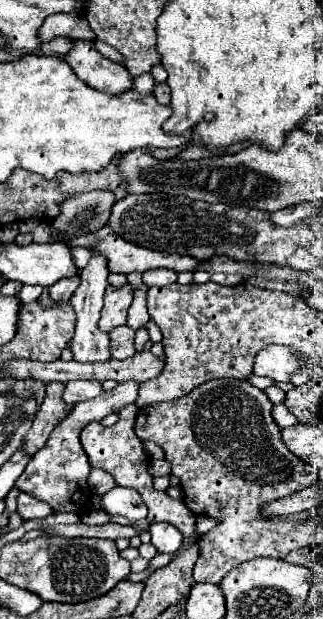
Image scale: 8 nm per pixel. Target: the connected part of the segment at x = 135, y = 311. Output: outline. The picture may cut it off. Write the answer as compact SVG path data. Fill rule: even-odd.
M140 286L134 292L134 302L132 302L130 310L128 310L128 324L134 330L138 330L140 326L144 326L150 320L148 310L146 310L146 292L148 292L148 288L146 286Z

